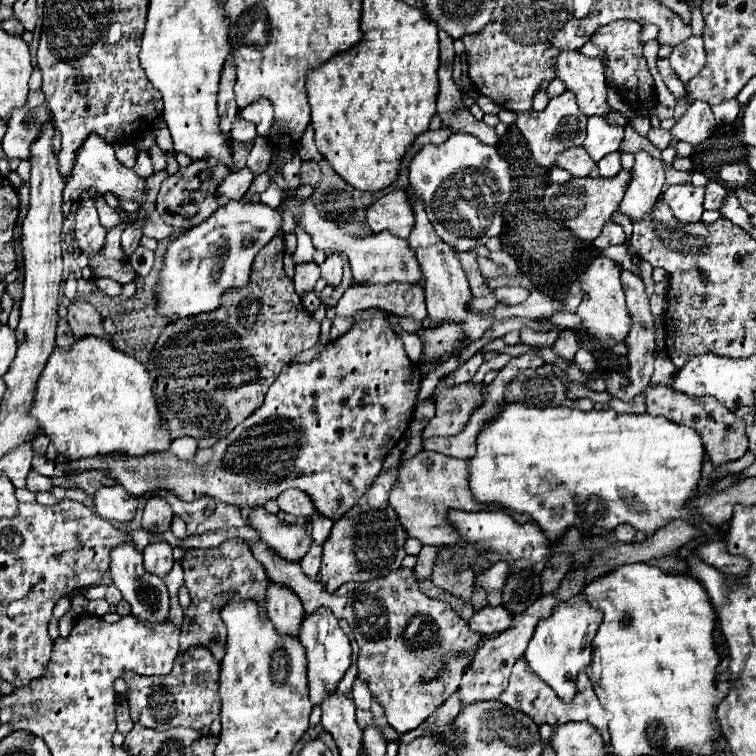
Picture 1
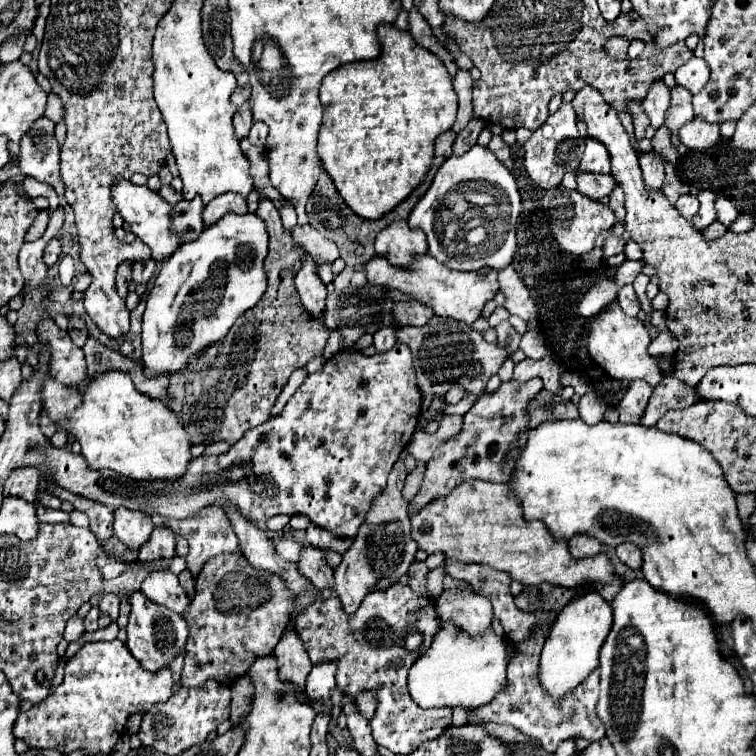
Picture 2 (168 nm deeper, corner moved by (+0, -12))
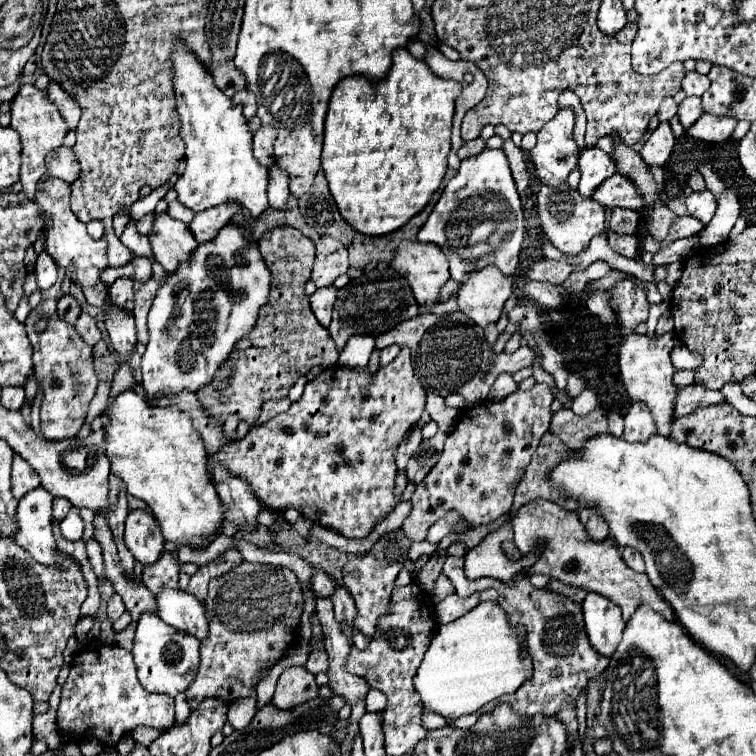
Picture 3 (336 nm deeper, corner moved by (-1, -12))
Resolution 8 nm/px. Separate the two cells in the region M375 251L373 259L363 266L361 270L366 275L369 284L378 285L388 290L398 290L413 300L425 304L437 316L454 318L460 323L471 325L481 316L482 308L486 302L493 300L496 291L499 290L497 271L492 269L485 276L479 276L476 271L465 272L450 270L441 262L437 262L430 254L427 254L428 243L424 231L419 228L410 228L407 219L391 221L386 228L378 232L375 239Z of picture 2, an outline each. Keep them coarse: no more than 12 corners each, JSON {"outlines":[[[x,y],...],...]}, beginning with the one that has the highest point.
{"outlines":[[[396,219],[376,235],[375,251],[407,267],[427,254],[424,231]],[[430,254],[395,267],[374,255],[369,284],[471,325],[499,290],[497,271],[450,270]]]}

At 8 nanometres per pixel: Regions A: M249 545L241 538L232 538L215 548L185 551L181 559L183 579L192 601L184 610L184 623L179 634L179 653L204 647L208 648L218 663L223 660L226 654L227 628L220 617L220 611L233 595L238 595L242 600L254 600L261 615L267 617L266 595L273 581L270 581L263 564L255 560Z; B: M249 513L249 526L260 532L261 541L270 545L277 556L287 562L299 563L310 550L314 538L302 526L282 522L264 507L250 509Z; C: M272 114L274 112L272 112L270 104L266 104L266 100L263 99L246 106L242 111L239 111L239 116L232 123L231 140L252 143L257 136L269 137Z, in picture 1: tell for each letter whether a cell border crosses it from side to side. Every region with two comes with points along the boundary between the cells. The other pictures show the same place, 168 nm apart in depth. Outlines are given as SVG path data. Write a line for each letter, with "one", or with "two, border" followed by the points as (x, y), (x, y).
A: one
B: one
C: two, border (239, 115), (255, 128), (257, 135)

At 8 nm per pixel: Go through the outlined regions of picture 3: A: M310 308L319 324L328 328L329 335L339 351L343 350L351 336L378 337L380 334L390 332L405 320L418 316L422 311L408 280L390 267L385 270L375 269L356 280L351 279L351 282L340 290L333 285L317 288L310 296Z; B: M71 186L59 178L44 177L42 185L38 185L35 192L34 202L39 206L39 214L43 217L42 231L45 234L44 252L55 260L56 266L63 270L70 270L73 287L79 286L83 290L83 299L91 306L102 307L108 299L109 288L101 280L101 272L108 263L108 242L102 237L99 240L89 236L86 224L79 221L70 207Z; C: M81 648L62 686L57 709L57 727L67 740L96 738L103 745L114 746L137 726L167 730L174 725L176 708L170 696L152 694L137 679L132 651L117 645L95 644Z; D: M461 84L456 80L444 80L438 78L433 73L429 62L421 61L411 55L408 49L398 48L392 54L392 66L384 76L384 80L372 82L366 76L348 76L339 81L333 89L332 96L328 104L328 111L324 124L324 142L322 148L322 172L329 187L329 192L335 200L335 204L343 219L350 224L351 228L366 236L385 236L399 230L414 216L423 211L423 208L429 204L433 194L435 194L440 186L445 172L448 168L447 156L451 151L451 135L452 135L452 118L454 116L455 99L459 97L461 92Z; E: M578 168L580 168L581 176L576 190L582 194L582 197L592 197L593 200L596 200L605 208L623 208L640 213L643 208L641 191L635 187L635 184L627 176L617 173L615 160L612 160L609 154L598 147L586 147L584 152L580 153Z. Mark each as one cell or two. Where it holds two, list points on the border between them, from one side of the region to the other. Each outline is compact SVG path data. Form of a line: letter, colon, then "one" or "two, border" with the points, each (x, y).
A: two, border (338, 290), (333, 309), (328, 328)
B: one
C: one
D: one
E: two, border (616, 173), (610, 175), (594, 191), (592, 196)

